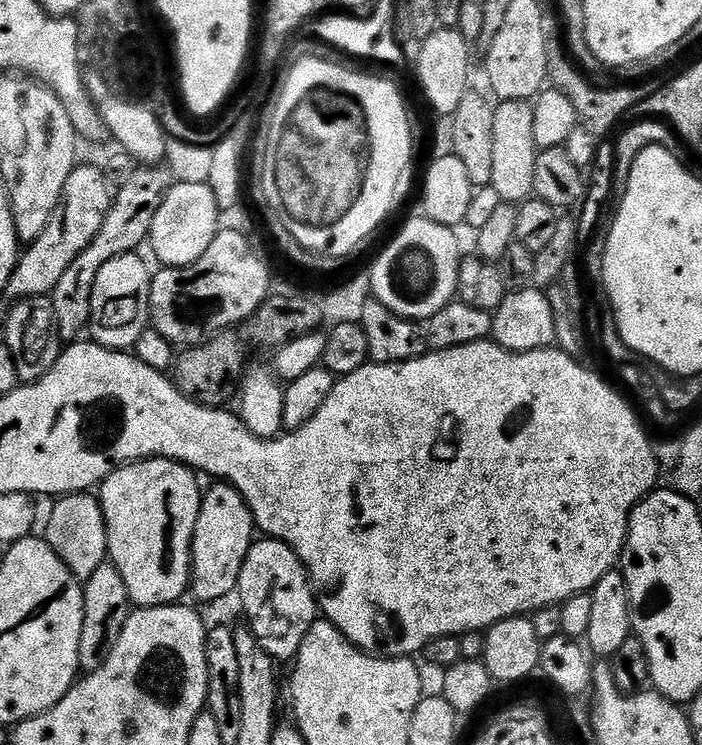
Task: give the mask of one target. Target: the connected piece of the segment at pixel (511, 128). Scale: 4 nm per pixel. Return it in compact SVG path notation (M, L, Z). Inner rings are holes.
M502 100L494 107L494 147L490 186L498 190L500 201L519 206L533 195L535 162L538 149L534 142L534 110L527 100Z

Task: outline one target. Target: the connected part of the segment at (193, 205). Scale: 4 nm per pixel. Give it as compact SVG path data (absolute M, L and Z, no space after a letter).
M176 182L165 194L165 200L154 217L150 243L153 246L154 253L160 260L161 265L166 268L189 268L194 262L198 262L198 258L202 258L202 254L206 254L206 250L210 250L210 246L214 242L216 233L221 231L220 226L221 210L215 196L211 192L207 183L205 184L183 184Z

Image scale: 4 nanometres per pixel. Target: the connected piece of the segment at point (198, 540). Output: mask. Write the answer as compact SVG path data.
M213 483L213 488L203 493L198 522L192 535L191 595L200 600L220 600L237 591L236 583L254 541L254 521L248 503L230 484Z

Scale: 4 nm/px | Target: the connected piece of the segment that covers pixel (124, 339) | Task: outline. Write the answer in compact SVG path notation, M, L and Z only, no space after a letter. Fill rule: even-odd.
M127 252L118 258L108 260L102 270L98 270L98 278L94 278L92 291L92 323L90 336L95 343L104 348L117 350L135 349L138 338L149 327L150 290L153 273L148 272L136 252Z

